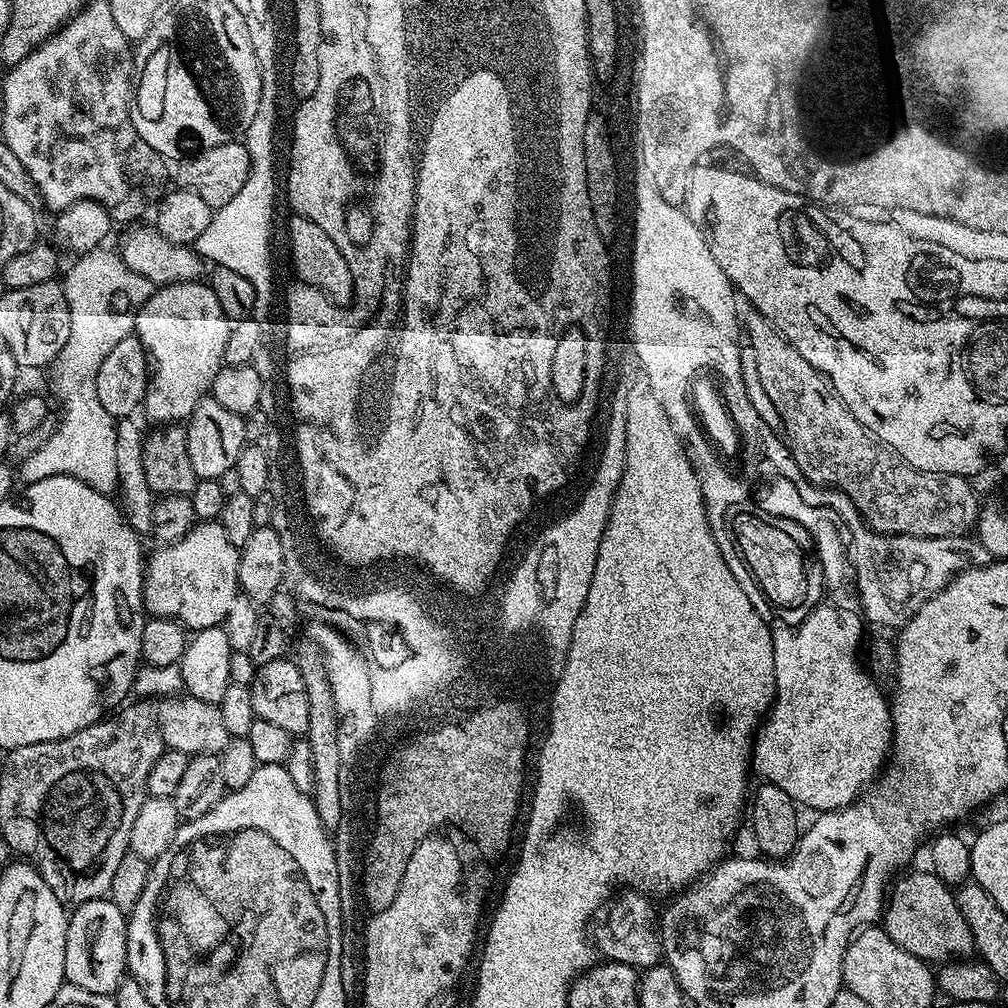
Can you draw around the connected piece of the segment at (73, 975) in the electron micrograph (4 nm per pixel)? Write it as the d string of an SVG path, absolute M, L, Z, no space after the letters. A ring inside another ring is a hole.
M110 898L91 900L75 905L71 909L66 930L66 970L64 980L78 986L82 990L90 990L90 994L112 996L116 987L124 981L128 972L128 955L126 954L126 938L128 937L128 922L126 914L114 906Z

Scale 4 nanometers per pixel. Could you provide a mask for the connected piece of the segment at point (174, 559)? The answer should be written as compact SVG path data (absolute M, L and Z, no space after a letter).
M219 519L199 521L181 540L157 549L147 557L144 570L145 613L176 620L188 630L223 625L240 588L241 549L230 542Z

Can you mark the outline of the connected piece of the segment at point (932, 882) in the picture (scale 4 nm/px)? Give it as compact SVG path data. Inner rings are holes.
M930 870L907 872L905 871L891 885L890 895L882 913L882 927L885 934L894 942L894 946L902 946L906 954L914 954L914 958L923 960L929 966L943 966L949 962L969 959L976 952L974 934L970 934L970 926L966 926L966 918L962 918L962 910L958 906L953 889Z

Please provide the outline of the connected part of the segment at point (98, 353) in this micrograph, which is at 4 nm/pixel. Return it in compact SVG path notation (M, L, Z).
M108 246L91 248L86 253L77 255L76 260L67 268L62 276L62 287L66 294L66 302L70 306L70 338L66 338L66 346L58 354L58 358L50 366L52 372L52 392L60 399L60 427L50 440L41 446L30 458L19 465L25 481L41 480L51 476L73 476L86 486L105 494L117 491L117 455L114 454L115 430L117 421L98 402L98 366L110 354L110 349L122 338L133 335L136 326L138 309L152 297L154 285L150 278L142 278L142 274L134 274L126 266L119 251L108 249Z

